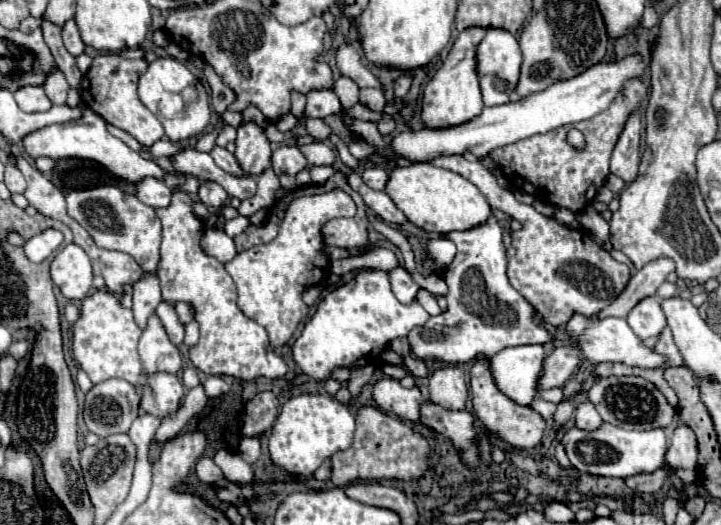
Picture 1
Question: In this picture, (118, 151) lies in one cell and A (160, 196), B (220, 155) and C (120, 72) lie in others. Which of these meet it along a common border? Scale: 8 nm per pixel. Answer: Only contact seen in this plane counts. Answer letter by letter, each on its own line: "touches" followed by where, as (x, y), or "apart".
A: touches (147, 177)
B: apart
C: touches (98, 114)

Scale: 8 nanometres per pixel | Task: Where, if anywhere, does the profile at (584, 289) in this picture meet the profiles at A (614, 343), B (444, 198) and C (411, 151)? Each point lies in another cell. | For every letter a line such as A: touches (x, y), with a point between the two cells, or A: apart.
A: touches (584, 314)
B: touches (466, 179)
C: touches (446, 155)

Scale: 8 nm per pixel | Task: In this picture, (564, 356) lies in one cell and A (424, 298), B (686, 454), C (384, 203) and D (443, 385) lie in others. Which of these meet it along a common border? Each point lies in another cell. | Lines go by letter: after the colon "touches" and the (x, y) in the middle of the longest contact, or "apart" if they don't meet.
A: apart
B: apart
C: apart
D: apart

